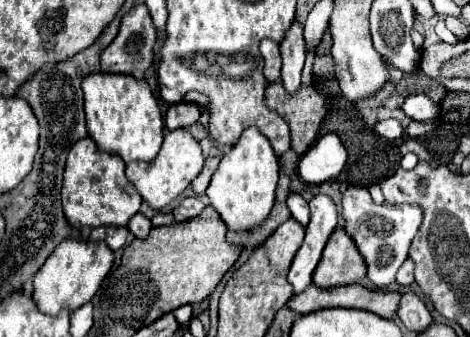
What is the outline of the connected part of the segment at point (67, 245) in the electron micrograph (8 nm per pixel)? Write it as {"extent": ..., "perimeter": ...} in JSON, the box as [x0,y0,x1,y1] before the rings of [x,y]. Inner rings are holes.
{"extent":[34,238,114,316],"perimeter":[[[64,238],[64,242],[56,246],[56,250],[48,256],[48,262],[44,262],[34,278],[34,300],[38,304],[38,310],[48,316],[56,316],[62,308],[68,308],[70,312],[80,308],[98,292],[112,264],[114,252],[108,248],[106,242],[82,242]]]}

